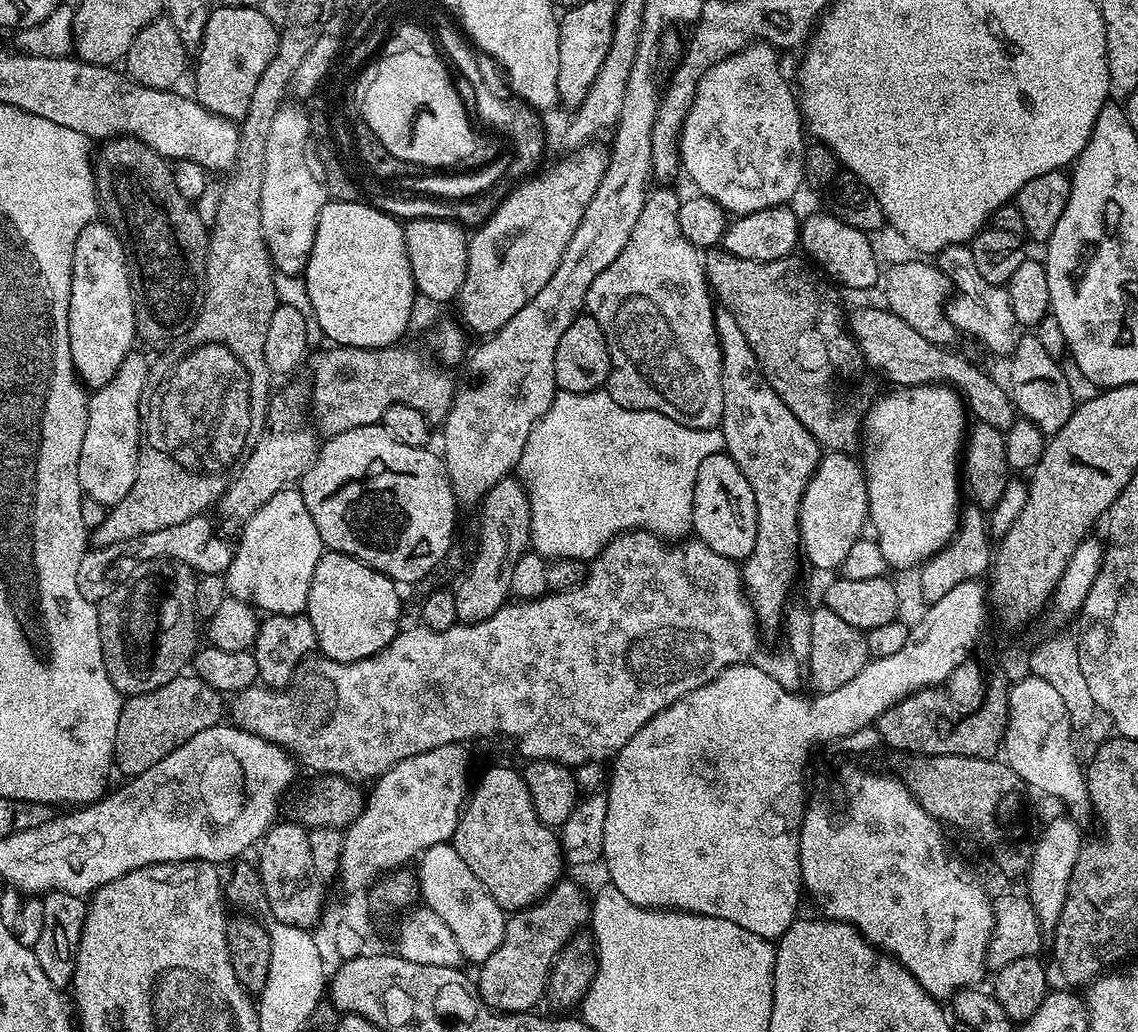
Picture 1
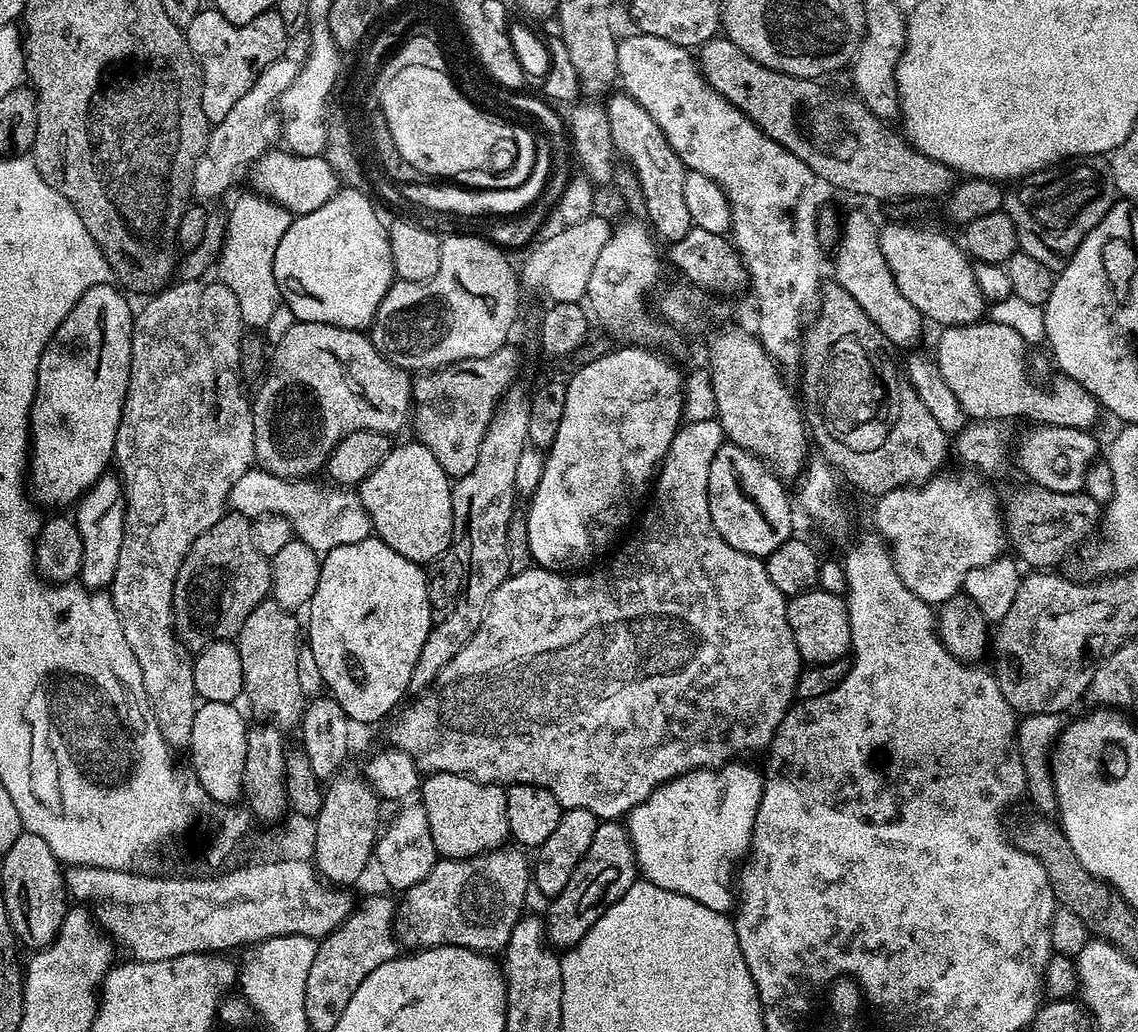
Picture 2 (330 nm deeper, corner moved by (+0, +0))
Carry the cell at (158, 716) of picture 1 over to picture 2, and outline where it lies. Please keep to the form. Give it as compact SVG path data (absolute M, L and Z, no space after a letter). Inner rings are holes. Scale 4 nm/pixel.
M265 598L261 604L254 606L250 610L250 618L242 626L240 635L235 637L234 643L238 654L242 654L242 682L244 690L243 699L248 699L248 704L252 707L252 712L256 715L257 721L273 724L281 730L295 729L300 723L301 716L304 715L306 698L302 694L302 686L298 686L298 654L302 647L302 624L296 621L297 617L276 604L271 598Z

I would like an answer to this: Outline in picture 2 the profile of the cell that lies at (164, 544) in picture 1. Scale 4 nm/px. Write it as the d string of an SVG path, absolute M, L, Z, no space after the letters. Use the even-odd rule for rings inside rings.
M253 466L234 486L228 495L227 507L240 516L284 516L292 526L293 533L317 554L334 550L338 546L350 546L373 535L372 523L362 506L359 495L339 487L319 488L316 482L284 480Z

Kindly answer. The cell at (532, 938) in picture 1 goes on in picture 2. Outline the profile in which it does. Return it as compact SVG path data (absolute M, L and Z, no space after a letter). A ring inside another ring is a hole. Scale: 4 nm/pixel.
M600 822L594 830L594 842L590 842L590 850L574 866L574 874L570 874L570 882L566 882L566 890L562 894L551 897L548 916L543 917L546 939L553 949L567 950L577 942L598 922L598 918L630 886L638 879L636 855L632 849L632 840L628 829L620 822Z

